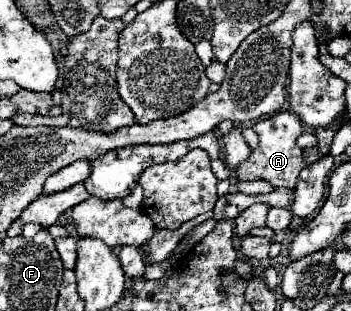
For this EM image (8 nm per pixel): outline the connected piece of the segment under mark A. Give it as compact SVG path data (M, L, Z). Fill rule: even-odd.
M290 111L274 113L268 119L260 119L252 125L252 131L256 131L260 143L256 149L252 149L252 157L248 165L240 165L236 171L236 177L240 181L252 181L252 179L266 179L274 187L296 187L298 173L308 167L310 163L304 157L304 151L296 145L296 139L302 135L304 127L300 125L300 119Z

